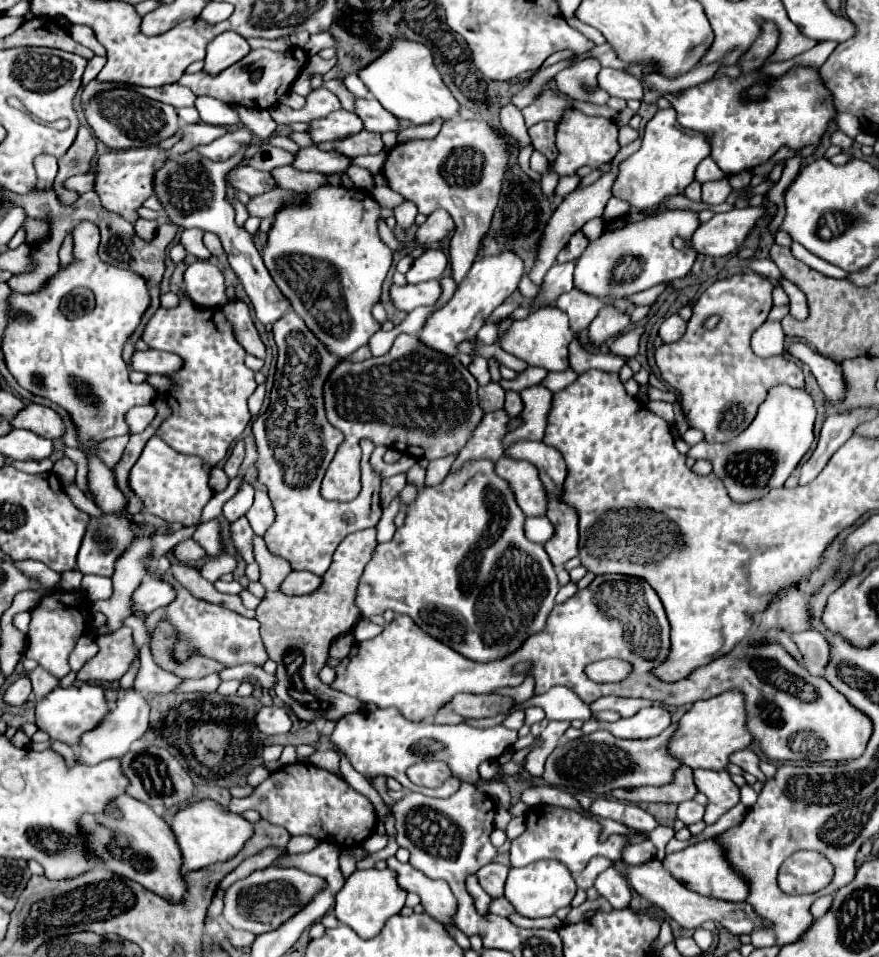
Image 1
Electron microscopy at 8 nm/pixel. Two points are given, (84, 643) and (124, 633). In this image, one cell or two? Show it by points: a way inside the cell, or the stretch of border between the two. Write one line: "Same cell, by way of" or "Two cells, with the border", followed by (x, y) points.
Two cells, with the border (77, 673), (88, 662), (88, 659), (91, 659), (95, 654), (97, 654), (98, 646), (95, 642), (95, 638)

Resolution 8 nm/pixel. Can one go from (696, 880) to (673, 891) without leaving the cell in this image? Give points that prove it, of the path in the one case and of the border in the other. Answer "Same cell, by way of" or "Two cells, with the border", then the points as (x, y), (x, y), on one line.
Two cells, with the border (662, 862), (663, 866), (679, 882), (686, 884), (691, 890), (703, 896), (720, 898), (727, 902), (747, 901)

